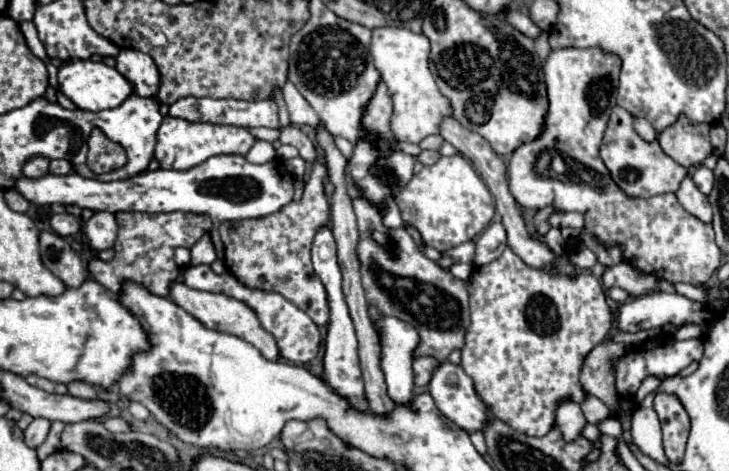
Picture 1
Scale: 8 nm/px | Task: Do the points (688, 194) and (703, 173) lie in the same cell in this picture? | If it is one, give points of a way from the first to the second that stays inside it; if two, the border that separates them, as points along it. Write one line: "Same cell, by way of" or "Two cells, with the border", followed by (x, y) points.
Two cells, with the border (690, 175), (692, 177), (692, 180), (694, 181), (694, 184), (698, 187), (698, 190), (700, 190), (702, 194), (707, 195)

